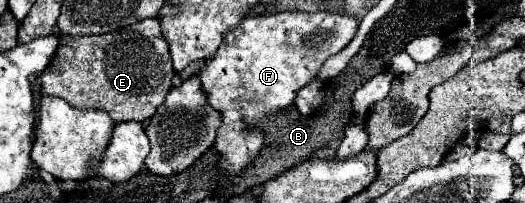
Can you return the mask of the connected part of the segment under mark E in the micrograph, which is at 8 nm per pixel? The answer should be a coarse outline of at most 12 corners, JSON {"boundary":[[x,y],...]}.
{"boundary":[[160,22],[60,36],[42,96],[146,122],[172,88]]}

